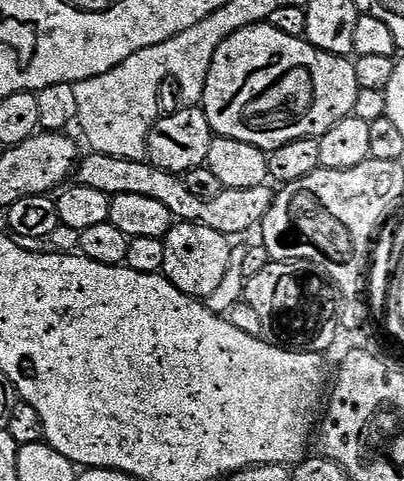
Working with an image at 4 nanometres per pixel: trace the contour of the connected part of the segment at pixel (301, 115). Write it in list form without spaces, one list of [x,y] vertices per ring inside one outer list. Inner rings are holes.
[[[270,22],[241,29],[223,42],[213,57],[201,100],[212,132],[225,139],[245,141],[270,153],[281,145],[289,145],[289,141],[319,139],[333,129],[333,125],[348,118],[354,112],[351,110],[355,102],[361,98],[354,62],[307,42],[306,38],[298,39],[280,33],[271,27]]]

